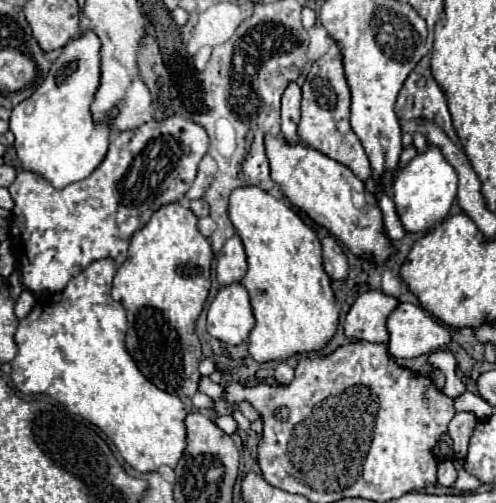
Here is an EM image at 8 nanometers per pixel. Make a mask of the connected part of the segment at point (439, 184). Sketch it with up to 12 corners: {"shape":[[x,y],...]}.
{"shape":[[428,146],[392,184],[410,234],[444,220],[458,178]]}

